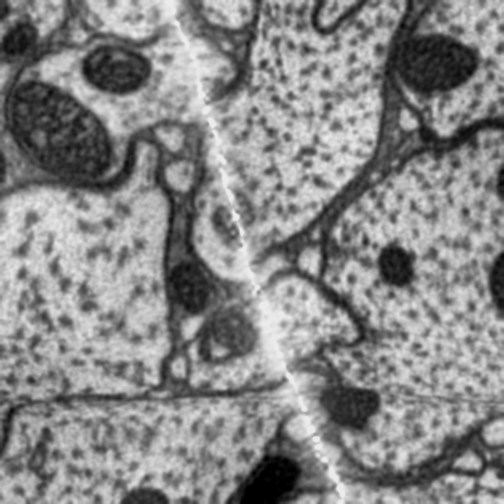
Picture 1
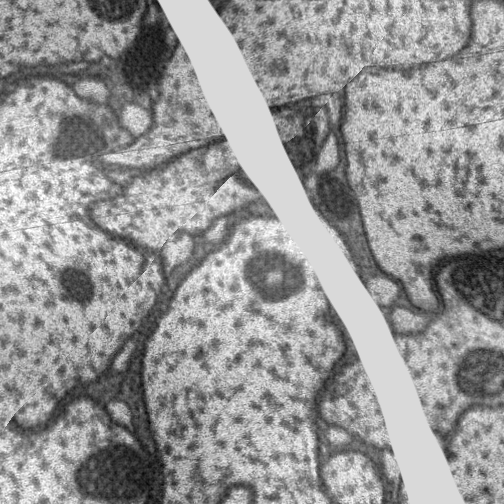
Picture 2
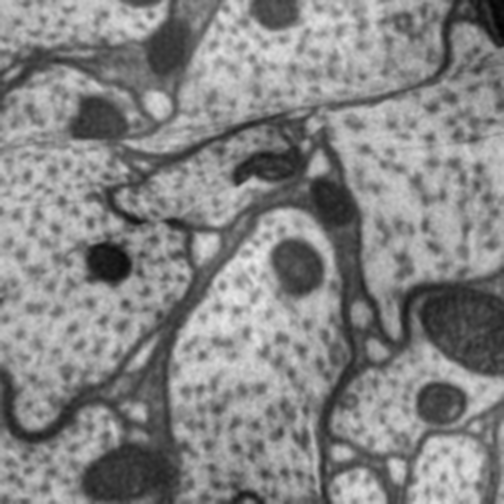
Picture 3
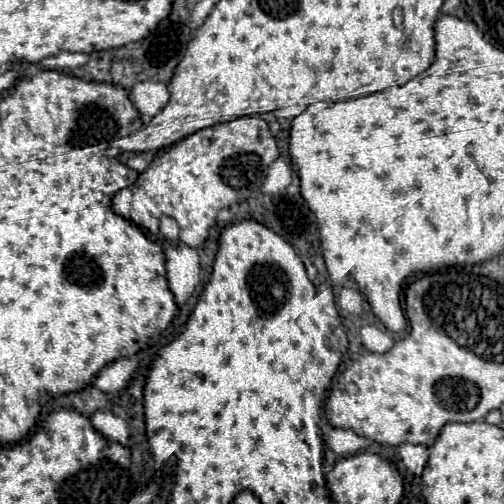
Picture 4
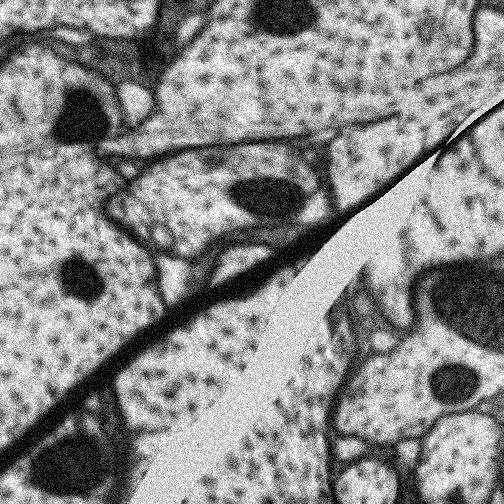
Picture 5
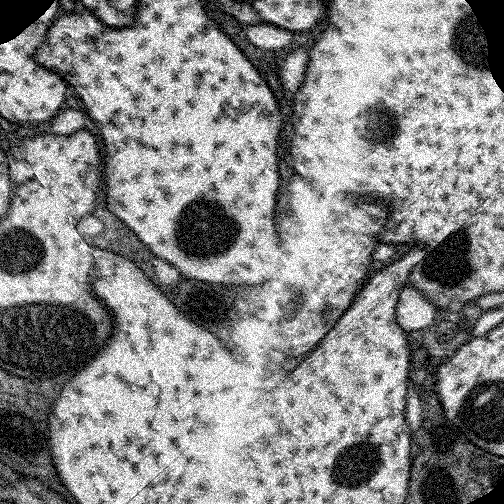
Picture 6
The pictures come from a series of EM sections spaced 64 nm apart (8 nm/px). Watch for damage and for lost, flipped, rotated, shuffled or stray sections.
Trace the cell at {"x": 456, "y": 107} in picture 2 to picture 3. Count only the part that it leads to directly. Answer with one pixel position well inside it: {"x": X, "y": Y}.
{"x": 416, "y": 166}

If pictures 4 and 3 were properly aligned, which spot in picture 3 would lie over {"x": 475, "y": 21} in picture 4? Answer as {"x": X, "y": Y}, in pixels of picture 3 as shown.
{"x": 487, "y": 23}

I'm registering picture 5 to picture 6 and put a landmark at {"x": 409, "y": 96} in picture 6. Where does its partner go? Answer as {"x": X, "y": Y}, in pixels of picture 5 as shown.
{"x": 35, "y": 283}

